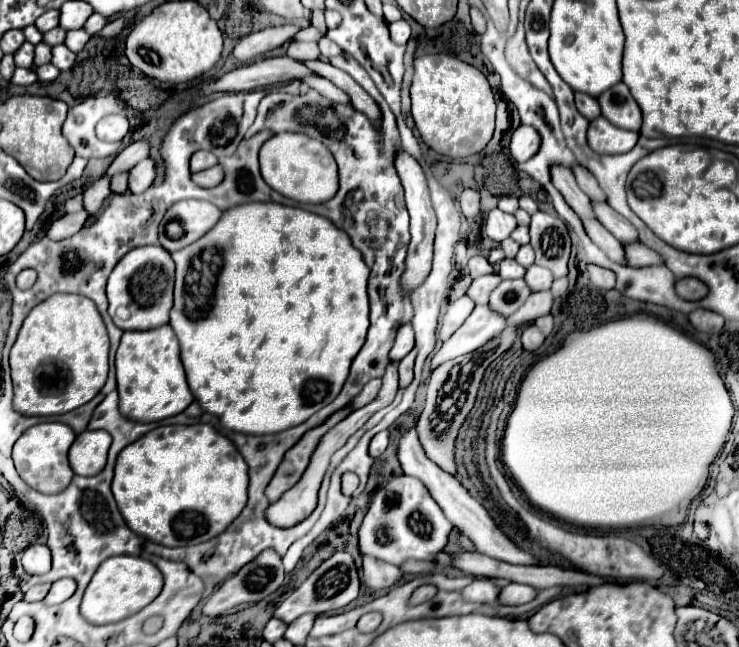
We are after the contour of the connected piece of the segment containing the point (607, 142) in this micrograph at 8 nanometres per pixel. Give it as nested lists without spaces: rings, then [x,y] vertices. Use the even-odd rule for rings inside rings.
[[[596,117],[590,121],[588,127],[588,145],[592,151],[600,155],[616,155],[630,151],[638,141],[636,131],[626,131],[620,127],[614,127],[606,117]]]

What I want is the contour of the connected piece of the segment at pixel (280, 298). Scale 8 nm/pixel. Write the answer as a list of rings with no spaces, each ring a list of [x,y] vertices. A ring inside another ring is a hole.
[[[270,201],[242,203],[222,211],[222,217],[208,231],[206,237],[200,237],[192,245],[174,251],[172,259],[176,263],[176,287],[174,287],[174,307],[170,311],[170,327],[176,329],[176,337],[180,341],[180,351],[182,351],[182,365],[188,371],[186,373],[188,385],[192,395],[200,403],[202,411],[216,415],[220,423],[230,431],[246,435],[266,435],[266,433],[280,433],[304,423],[310,415],[314,415],[316,411],[320,411],[322,407],[326,407],[336,399],[348,377],[352,359],[358,355],[358,351],[366,341],[366,331],[370,325],[368,293],[366,293],[370,269],[364,263],[360,251],[352,245],[346,231],[338,229],[326,217],[304,211],[300,207],[284,207],[280,203],[270,203]]]

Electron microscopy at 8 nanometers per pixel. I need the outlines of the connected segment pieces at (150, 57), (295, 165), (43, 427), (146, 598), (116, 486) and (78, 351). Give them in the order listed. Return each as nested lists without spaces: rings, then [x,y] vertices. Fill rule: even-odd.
[[[166,1],[150,15],[134,25],[126,37],[126,57],[144,75],[168,81],[186,83],[210,71],[222,55],[222,31],[208,11],[196,1]]]
[[[278,133],[270,137],[260,149],[260,171],[274,191],[300,203],[324,203],[338,191],[338,169],[332,153],[318,139],[304,133]]]
[[[48,421],[48,423],[40,423],[24,431],[24,435],[14,443],[14,453],[12,453],[16,471],[22,477],[22,481],[28,487],[46,495],[64,491],[74,477],[74,471],[68,463],[68,449],[74,443],[74,439],[76,439],[76,433],[64,423]]]
[[[132,555],[110,557],[98,567],[98,573],[94,573],[90,585],[86,587],[80,611],[94,625],[116,623],[138,613],[150,601],[154,601],[162,591],[162,585],[162,573],[152,561]]]
[[[198,423],[190,427],[168,425],[152,429],[150,433],[122,449],[116,461],[112,481],[112,493],[126,525],[144,539],[166,547],[198,545],[212,539],[214,535],[220,535],[242,513],[248,499],[246,491],[248,465],[244,457],[228,437],[218,433],[208,423]]]
[[[52,295],[38,303],[18,333],[16,343],[10,349],[10,367],[14,381],[14,409],[22,415],[62,415],[82,407],[104,387],[108,375],[108,331],[94,305],[94,301],[82,295]],[[44,359],[58,359],[70,371],[70,381],[60,395],[44,395],[36,389],[36,367]]]

